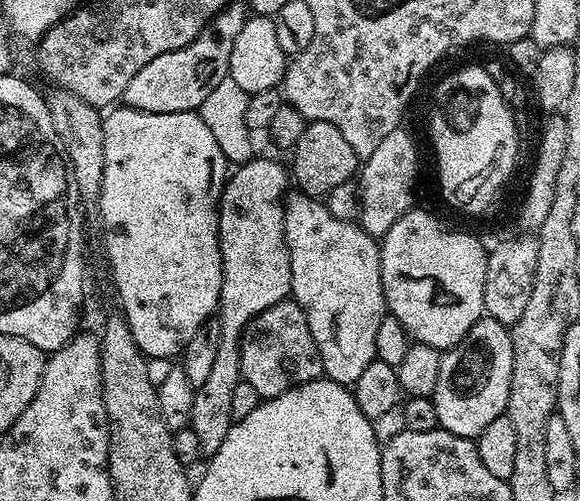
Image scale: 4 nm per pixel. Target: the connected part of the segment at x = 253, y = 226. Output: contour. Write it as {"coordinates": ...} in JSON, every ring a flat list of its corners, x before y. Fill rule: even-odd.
{"coordinates":[[255,155,243,165,237,166,227,176,226,185,222,189,222,200,218,203,218,242,222,252,222,286,216,314,220,327,220,351,216,351,216,359,212,362,212,368,204,387,194,390,192,419,188,426,192,431,196,431,196,435,200,438,200,447,206,455,212,455,218,450,220,443,224,443,224,435,228,435,230,426,234,424,232,391,236,383,243,381,238,344,242,341,242,333,246,330,246,324,256,315,260,315,260,311,268,311,268,307,285,301,291,296,292,271,284,227,286,218,284,198,288,193,286,181,288,185,287,166,285,169,280,162,273,161,270,157]]}

